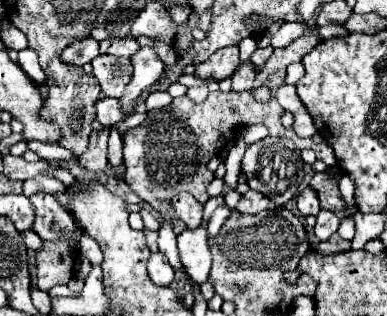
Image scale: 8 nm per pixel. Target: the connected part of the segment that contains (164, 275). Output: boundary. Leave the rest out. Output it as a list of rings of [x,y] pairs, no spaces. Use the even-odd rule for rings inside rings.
[[[155,252],[151,254],[149,262],[147,262],[147,270],[149,270],[149,278],[153,280],[153,284],[157,286],[169,286],[173,282],[175,270],[171,268],[171,264],[167,262],[165,254]]]

